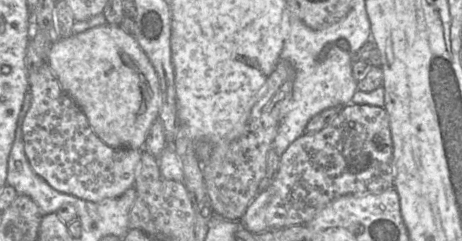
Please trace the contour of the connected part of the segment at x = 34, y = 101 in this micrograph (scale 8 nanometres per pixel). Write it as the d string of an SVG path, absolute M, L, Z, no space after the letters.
M42 64L28 74L28 91L31 103L22 123L24 151L38 176L59 192L92 202L115 198L129 188L134 188L142 150L114 148L104 143L96 135L81 109L65 93L48 64Z

